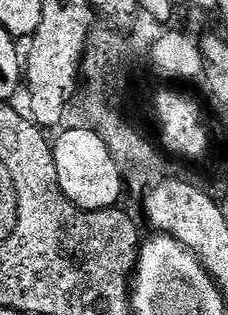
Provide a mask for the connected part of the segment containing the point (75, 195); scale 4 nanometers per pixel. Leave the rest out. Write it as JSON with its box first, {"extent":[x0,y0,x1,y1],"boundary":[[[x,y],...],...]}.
{"extent":[52,130,122,211],"boundary":[[[69,130],[52,143],[53,163],[61,191],[83,211],[112,210],[121,198],[122,167],[111,156],[107,144],[94,130]]]}

